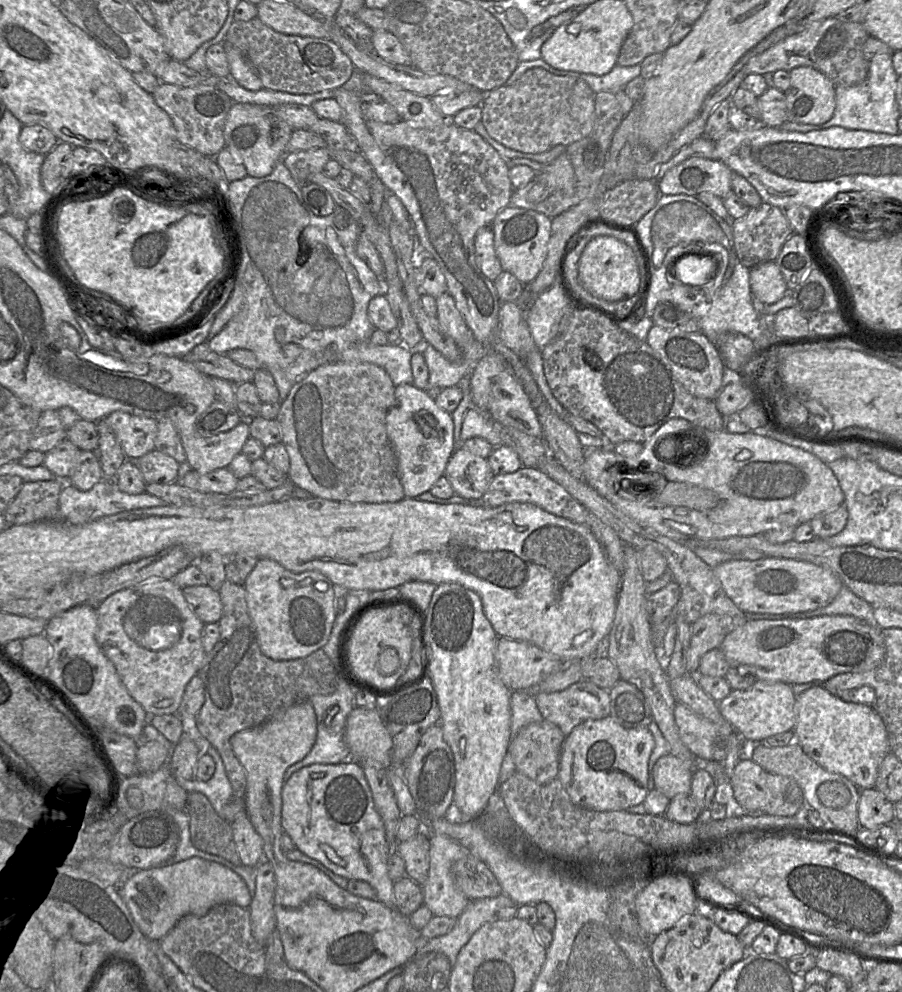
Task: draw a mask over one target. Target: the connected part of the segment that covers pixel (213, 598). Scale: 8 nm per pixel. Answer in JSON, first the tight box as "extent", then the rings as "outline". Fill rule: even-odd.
{"extent":[183,585,223,624],"outline":[[[208,585],[183,588],[183,595],[204,624],[218,623],[223,610],[220,591]]]}

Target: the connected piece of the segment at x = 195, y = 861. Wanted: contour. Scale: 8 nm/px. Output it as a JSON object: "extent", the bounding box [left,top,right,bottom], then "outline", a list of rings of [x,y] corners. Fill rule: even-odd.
{"extent":[116,857,252,941],"outline":[[[199,857],[138,870],[124,884],[116,887],[136,925],[151,941],[160,941],[185,915],[204,916],[220,904],[235,904],[248,909],[252,901],[245,881],[238,874],[222,864]]]}

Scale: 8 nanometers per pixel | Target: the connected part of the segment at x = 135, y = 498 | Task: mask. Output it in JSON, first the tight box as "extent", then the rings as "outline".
{"extent":[58,478,169,525],"outline":[[[106,478],[101,479],[88,491],[81,491],[69,482],[66,482],[60,492],[58,501],[62,519],[74,525],[82,525],[124,511],[169,505],[164,500],[147,492],[135,495],[122,492],[117,487],[115,480],[109,480]]]}

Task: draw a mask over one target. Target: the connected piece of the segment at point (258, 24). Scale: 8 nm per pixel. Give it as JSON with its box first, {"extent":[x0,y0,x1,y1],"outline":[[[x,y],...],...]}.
{"extent":[225,17,355,94],"outline":[[[258,17],[233,21],[225,41],[237,48],[259,75],[263,88],[290,94],[314,94],[336,90],[351,77],[355,67],[350,58],[330,39],[279,33]]]}

